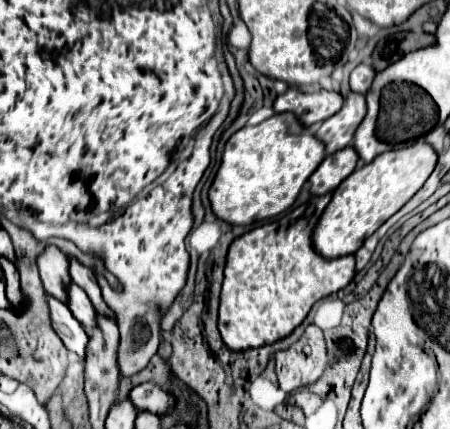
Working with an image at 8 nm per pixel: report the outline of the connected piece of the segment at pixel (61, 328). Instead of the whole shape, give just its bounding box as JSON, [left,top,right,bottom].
[46,296,88,358]

